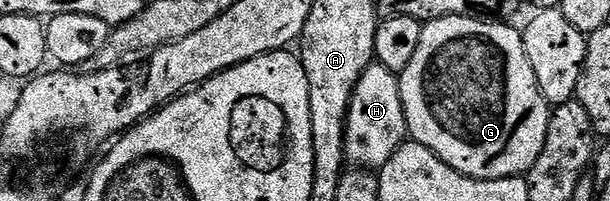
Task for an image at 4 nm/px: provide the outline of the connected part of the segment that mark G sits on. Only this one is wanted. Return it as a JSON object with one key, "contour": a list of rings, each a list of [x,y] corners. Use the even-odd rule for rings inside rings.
{"contour":[[[473,16],[428,21],[409,67],[398,78],[410,140],[433,151],[453,171],[478,181],[492,181],[522,177],[537,163],[537,155],[545,147],[552,106],[541,95],[537,75],[525,55],[522,32],[511,23]]]}

